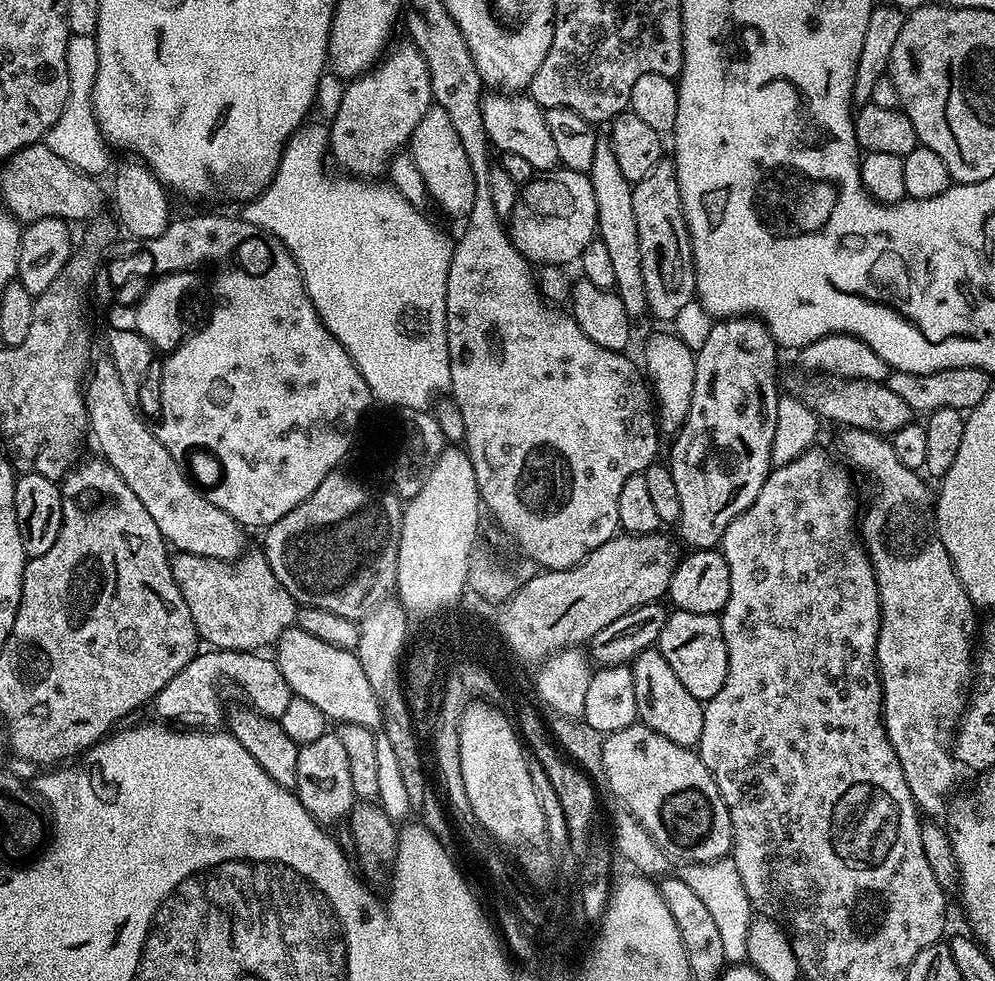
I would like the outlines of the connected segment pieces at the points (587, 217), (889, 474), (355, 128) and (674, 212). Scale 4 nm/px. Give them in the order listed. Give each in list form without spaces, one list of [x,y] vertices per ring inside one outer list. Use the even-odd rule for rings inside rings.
[[[564,170],[561,173],[561,176],[544,174],[523,185],[519,189],[516,204],[512,208],[511,217],[506,224],[506,231],[512,239],[512,244],[525,260],[536,266],[575,265],[598,232],[594,186],[583,172]]]
[[[845,427],[843,430],[837,432],[840,433],[836,436],[837,453],[835,452],[835,455],[837,457],[845,456],[845,458],[840,458],[847,461],[853,469],[856,467],[876,487],[876,493],[869,498],[868,505],[865,508],[863,505],[862,515],[858,520],[858,536],[864,545],[864,551],[868,554],[868,561],[872,564],[874,578],[878,586],[878,598],[880,599],[880,629],[878,630],[878,642],[876,643],[876,668],[880,672],[880,689],[882,690],[882,698],[884,699],[882,705],[884,729],[888,735],[889,742],[894,746],[894,754],[898,754],[898,762],[902,766],[902,774],[906,778],[906,786],[910,786],[910,794],[914,798],[917,809],[925,817],[936,818],[936,815],[940,811],[942,811],[941,813],[945,811],[946,801],[949,799],[948,791],[951,790],[952,783],[956,780],[956,768],[958,769],[958,764],[954,759],[953,753],[950,751],[950,745],[953,743],[958,721],[964,714],[966,697],[969,695],[970,685],[974,680],[974,637],[978,632],[978,620],[976,624],[977,609],[966,594],[962,582],[956,577],[952,560],[946,554],[946,546],[942,546],[940,537],[936,535],[931,527],[924,528],[924,519],[927,516],[929,519],[930,513],[934,508],[934,496],[931,491],[928,493],[928,488],[924,485],[925,477],[917,469],[902,466],[902,462],[898,462],[898,457],[894,454],[891,439],[885,438],[881,433],[868,432],[864,428],[850,427]]]
[[[405,42],[405,44],[393,43],[391,47],[385,51],[383,57],[376,61],[371,68],[362,76],[355,77],[347,85],[348,88],[340,96],[340,105],[336,108],[336,117],[333,118],[332,124],[330,123],[330,156],[331,159],[336,159],[337,169],[343,170],[345,173],[351,174],[356,178],[380,178],[388,171],[388,165],[392,162],[392,157],[397,152],[401,151],[411,141],[414,130],[418,126],[418,122],[426,114],[428,108],[433,107],[434,101],[432,99],[432,83],[430,82],[430,70],[426,66],[424,56],[416,49],[416,45],[411,42]]]
[[[662,158],[638,183],[632,185],[634,222],[638,228],[638,250],[642,264],[642,286],[648,312],[660,320],[675,321],[678,310],[694,296],[694,273],[686,255],[684,214],[680,210],[680,191],[676,165]]]

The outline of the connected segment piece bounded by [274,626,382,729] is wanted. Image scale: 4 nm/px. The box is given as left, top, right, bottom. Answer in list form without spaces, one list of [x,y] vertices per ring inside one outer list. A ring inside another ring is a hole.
[[[293,626],[285,630],[277,640],[274,659],[293,695],[306,698],[318,706],[331,721],[362,725],[370,729],[381,725],[379,702],[370,688],[370,677],[365,675],[355,651],[323,642]]]

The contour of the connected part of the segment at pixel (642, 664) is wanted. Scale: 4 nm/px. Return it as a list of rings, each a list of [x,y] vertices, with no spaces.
[[[653,646],[636,655],[630,667],[634,674],[634,702],[636,703],[637,717],[650,730],[662,734],[662,738],[670,738],[683,748],[692,748],[699,745],[702,732],[702,718],[704,704],[682,682],[678,674],[674,674],[670,662],[662,658],[659,647]]]

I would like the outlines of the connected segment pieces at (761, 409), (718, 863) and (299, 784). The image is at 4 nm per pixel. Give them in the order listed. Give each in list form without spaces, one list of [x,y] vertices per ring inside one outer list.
[[[751,316],[720,318],[703,333],[700,349],[695,349],[694,394],[684,425],[675,433],[670,469],[678,488],[681,516],[680,540],[692,550],[712,550],[721,543],[726,526],[754,502],[766,482],[772,463],[772,443],[776,425],[776,352],[778,345],[767,326]]]
[[[727,856],[720,860],[713,860],[711,864],[682,867],[684,868],[677,869],[676,874],[683,878],[683,881],[702,899],[707,910],[713,914],[717,929],[721,931],[725,961],[741,963],[747,957],[745,940],[752,921],[752,907],[742,886],[741,875],[738,874],[736,864],[730,856]]]
[[[329,730],[322,738],[314,738],[314,742],[298,747],[298,774],[296,775],[295,794],[306,806],[306,810],[319,824],[333,826],[351,813],[358,797],[352,789],[350,778],[350,762],[346,758],[346,750],[336,737],[335,731]]]

